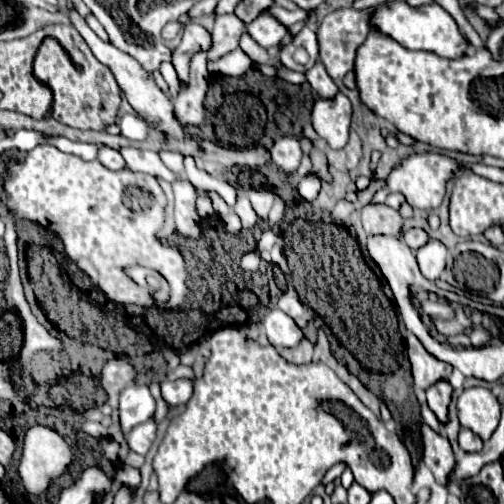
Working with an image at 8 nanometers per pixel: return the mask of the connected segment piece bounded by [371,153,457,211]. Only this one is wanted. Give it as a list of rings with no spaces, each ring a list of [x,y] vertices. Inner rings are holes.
[[[425,153],[425,155],[415,155],[415,157],[409,157],[401,163],[401,167],[393,169],[391,175],[387,177],[387,187],[381,189],[379,193],[375,193],[371,202],[376,204],[382,204],[385,202],[387,193],[391,191],[399,191],[405,195],[407,203],[415,209],[435,209],[441,205],[443,201],[443,195],[445,195],[445,183],[447,179],[451,177],[451,173],[457,169],[457,161],[449,159],[449,157],[443,157],[443,155],[437,155],[437,153]]]

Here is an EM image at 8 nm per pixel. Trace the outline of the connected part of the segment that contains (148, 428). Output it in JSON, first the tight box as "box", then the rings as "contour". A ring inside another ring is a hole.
{"box":[125,419,157,455],"contour":[[[149,419],[147,425],[133,427],[131,433],[125,437],[127,445],[131,447],[131,451],[145,455],[149,451],[149,447],[151,447],[153,439],[155,439],[155,429],[157,429],[157,425],[153,423],[153,419]]]}

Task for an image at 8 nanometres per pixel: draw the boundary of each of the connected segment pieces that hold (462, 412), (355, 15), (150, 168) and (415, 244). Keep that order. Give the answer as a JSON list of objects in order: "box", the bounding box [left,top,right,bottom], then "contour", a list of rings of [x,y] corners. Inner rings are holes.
[{"box":[457,387,501,441],"contour":[[[485,387],[465,389],[457,401],[457,411],[461,425],[471,429],[483,441],[493,435],[493,429],[497,429],[497,421],[501,419],[501,403]]]},{"box":[317,9,373,81],"contour":[[[337,9],[329,15],[325,15],[325,19],[319,25],[317,31],[317,39],[319,39],[319,59],[325,63],[327,73],[339,81],[343,79],[349,71],[353,71],[355,65],[355,53],[357,49],[363,45],[365,37],[369,35],[369,13],[373,9],[365,9],[365,11],[355,11],[355,9]]]},{"box":[121,149,173,181],"contour":[[[123,149],[121,155],[123,155],[123,159],[131,171],[141,171],[141,173],[149,173],[149,175],[173,181],[173,179],[169,179],[171,171],[163,165],[159,153],[141,151],[141,149]],[[131,161],[133,161],[133,165],[131,165]]]},{"box":[405,229,429,251],"contour":[[[409,229],[409,231],[405,233],[405,243],[407,243],[413,251],[417,251],[419,247],[423,247],[427,241],[429,241],[429,237],[427,237],[427,233],[425,233],[423,229]]]}]

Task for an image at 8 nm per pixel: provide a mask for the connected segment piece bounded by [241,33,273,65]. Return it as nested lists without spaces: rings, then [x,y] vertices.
[[[247,33],[241,37],[241,47],[245,49],[245,53],[247,53],[257,65],[271,65],[271,63],[273,63],[273,59],[269,57],[269,53],[267,53],[263,47],[259,47]]]

